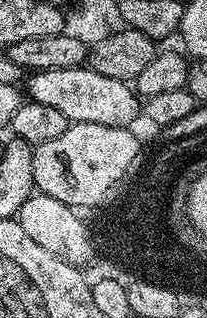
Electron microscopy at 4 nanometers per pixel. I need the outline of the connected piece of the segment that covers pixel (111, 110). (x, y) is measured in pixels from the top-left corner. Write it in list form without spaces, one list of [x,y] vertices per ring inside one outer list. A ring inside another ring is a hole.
[[[86,65],[64,70],[36,70],[26,79],[25,90],[27,94],[31,93],[28,94],[30,101],[57,108],[68,123],[88,122],[131,128],[141,118],[141,99],[127,82],[113,76],[101,76],[101,72]]]

